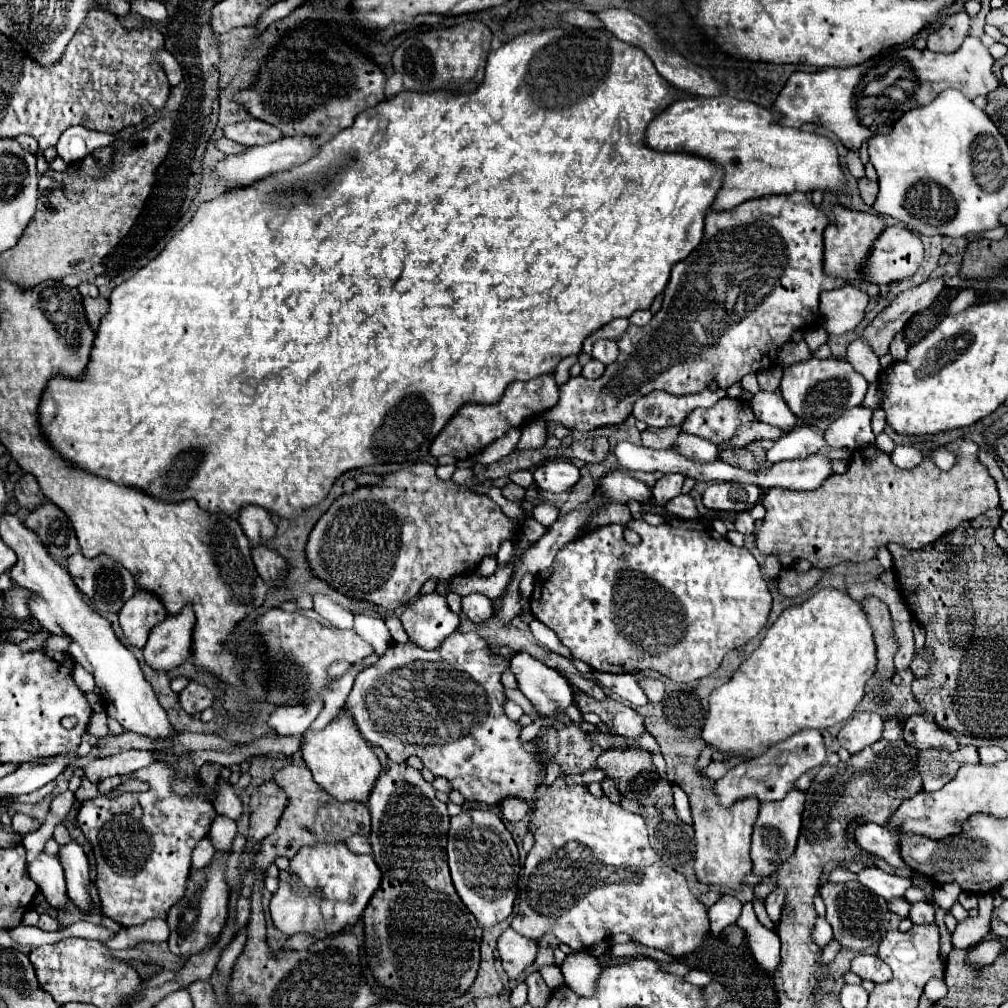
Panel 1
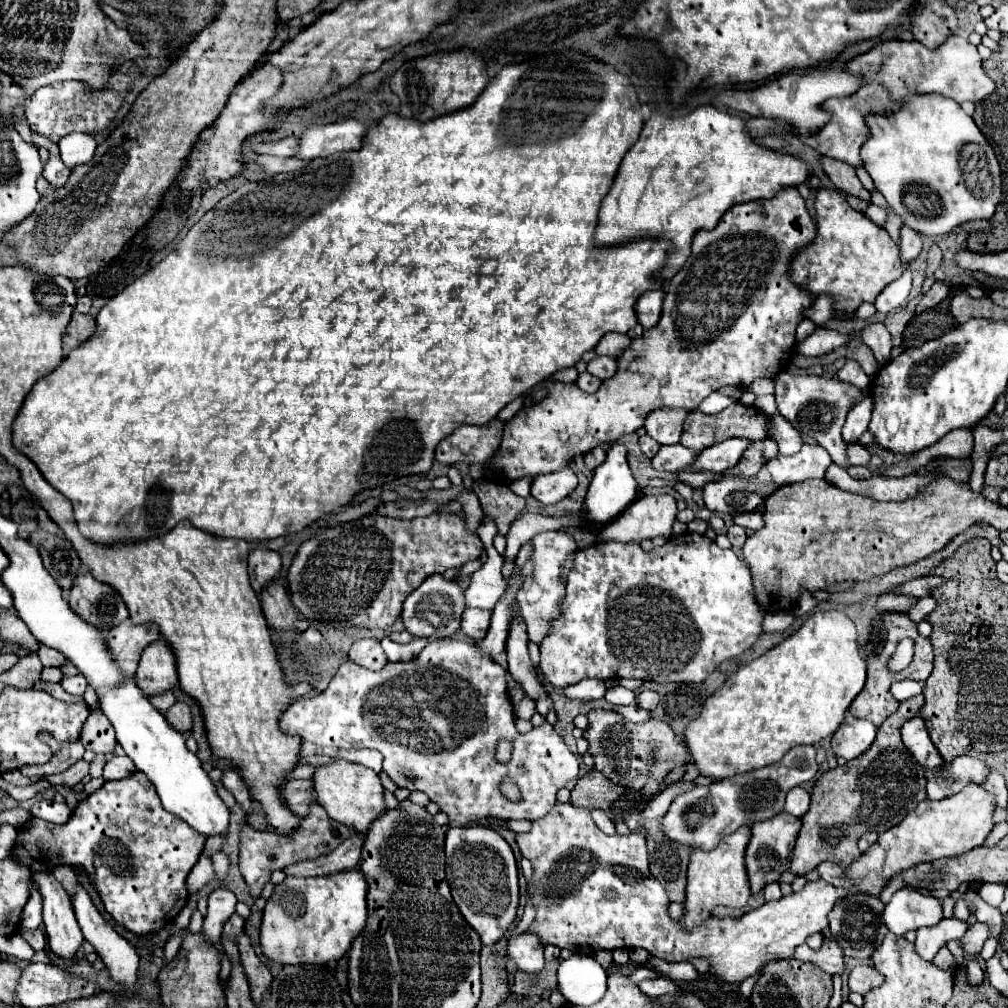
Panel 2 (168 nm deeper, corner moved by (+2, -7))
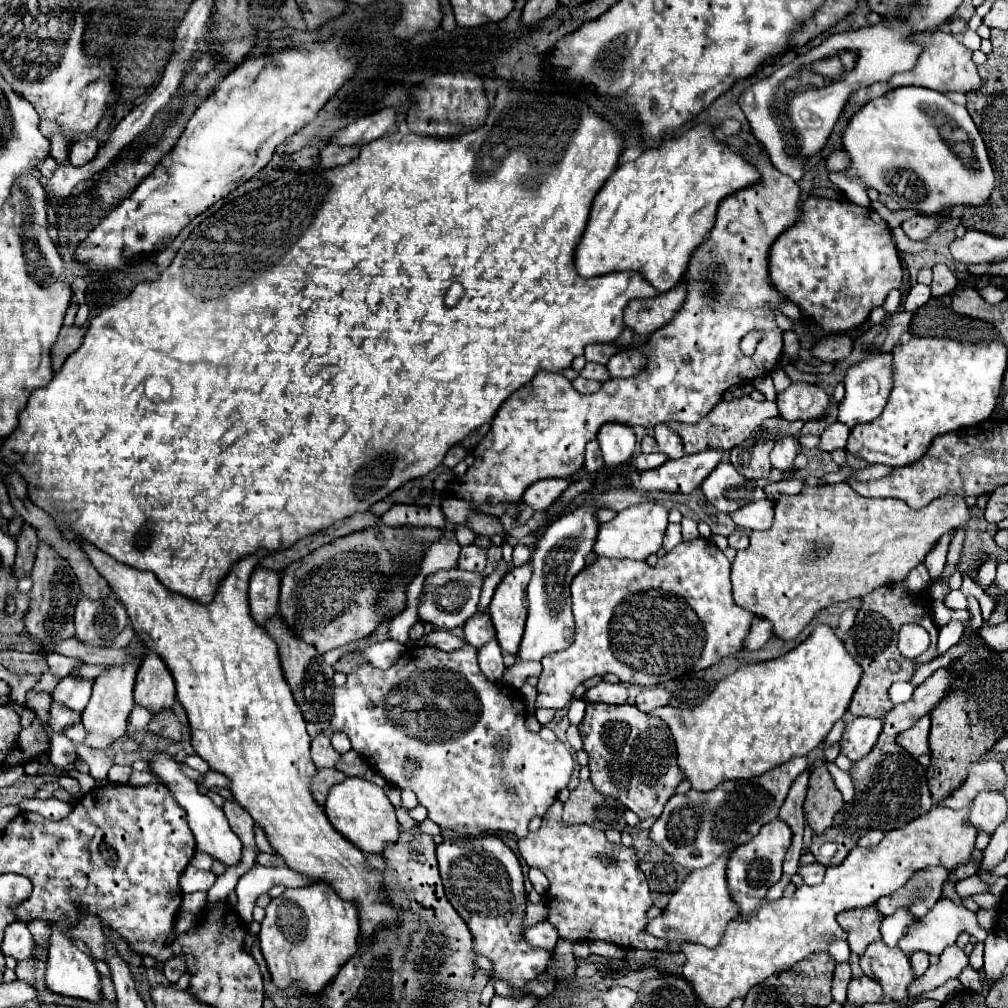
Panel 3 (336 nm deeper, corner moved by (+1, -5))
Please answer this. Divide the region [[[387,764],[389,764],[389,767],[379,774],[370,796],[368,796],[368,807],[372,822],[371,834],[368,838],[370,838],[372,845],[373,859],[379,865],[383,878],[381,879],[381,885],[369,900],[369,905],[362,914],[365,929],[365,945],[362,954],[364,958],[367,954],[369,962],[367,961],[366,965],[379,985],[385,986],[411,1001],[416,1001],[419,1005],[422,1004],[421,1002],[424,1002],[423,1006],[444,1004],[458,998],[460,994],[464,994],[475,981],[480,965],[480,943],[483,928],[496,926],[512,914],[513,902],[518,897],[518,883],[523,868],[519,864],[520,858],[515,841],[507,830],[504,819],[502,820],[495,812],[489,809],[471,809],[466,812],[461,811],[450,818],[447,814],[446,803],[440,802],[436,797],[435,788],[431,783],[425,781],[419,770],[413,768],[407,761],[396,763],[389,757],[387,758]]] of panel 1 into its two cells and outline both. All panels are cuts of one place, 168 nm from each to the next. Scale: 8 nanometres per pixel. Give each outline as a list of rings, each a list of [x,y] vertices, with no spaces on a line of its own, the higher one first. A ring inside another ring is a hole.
[[[388,757],[387,764],[389,764],[389,767],[379,774],[377,781],[375,781],[375,785],[371,790],[370,796],[368,796],[368,807],[372,822],[371,834],[368,838],[370,838],[372,845],[373,859],[375,859],[376,864],[379,865],[383,878],[381,879],[381,885],[378,890],[376,890],[375,894],[373,894],[371,900],[369,900],[369,905],[362,914],[365,929],[365,945],[362,949],[362,954],[364,958],[365,954],[367,954],[369,962],[367,961],[366,965],[371,970],[370,972],[379,985],[385,986],[387,989],[391,989],[395,993],[398,993],[403,997],[405,996],[411,1001],[416,1001],[419,1005],[422,1004],[421,1002],[424,1002],[423,1006],[429,1004],[444,1004],[458,998],[460,994],[464,994],[475,981],[480,965],[480,943],[482,941],[483,928],[480,927],[475,916],[473,916],[468,908],[466,908],[465,904],[463,904],[463,901],[459,898],[452,882],[446,852],[448,831],[450,827],[450,817],[449,814],[447,814],[448,807],[446,806],[446,803],[440,802],[436,797],[436,791],[435,788],[433,788],[433,785],[426,782],[423,776],[421,776],[421,772],[409,765],[407,761],[396,763]]]
[[[489,809],[461,811],[450,818],[446,852],[452,882],[459,898],[482,928],[504,922],[513,912],[523,869],[517,849],[504,819]]]

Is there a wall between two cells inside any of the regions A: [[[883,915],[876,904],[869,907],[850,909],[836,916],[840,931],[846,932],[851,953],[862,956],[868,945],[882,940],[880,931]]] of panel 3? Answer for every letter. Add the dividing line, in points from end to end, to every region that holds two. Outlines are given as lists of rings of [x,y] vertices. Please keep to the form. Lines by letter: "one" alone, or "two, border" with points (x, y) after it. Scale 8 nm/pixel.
A: one

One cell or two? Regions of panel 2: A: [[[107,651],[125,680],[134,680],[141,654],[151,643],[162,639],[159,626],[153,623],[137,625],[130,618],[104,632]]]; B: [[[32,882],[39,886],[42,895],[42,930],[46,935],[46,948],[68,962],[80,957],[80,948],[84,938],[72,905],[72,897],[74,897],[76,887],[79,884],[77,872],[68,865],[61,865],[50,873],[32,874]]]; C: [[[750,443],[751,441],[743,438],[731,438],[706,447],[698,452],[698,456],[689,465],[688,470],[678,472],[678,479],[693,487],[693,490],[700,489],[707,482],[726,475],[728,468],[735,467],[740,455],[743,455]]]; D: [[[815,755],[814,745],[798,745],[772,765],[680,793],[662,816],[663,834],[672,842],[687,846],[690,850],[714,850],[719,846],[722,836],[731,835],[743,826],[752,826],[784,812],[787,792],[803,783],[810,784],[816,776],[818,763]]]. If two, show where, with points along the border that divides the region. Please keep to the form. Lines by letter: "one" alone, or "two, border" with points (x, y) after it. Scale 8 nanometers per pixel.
A: one
B: two, border (52, 871), (53, 876), (71, 898)
C: two, border (687, 470), (711, 471), (720, 475)
D: one

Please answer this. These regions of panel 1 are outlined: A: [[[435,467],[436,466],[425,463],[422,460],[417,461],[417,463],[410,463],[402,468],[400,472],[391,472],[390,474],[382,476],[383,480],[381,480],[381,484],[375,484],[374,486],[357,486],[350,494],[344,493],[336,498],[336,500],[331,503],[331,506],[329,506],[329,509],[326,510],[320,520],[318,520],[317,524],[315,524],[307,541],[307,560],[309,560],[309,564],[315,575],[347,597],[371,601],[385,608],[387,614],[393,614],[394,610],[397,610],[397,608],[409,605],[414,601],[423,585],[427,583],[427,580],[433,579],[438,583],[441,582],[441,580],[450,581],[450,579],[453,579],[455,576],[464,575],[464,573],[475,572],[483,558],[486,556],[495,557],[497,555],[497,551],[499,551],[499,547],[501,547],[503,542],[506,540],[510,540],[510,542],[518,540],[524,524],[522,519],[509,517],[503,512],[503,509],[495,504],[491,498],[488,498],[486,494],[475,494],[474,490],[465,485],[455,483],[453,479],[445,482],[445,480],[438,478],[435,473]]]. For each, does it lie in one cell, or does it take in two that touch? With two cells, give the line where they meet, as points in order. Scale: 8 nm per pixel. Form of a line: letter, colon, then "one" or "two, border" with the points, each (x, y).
A: one

